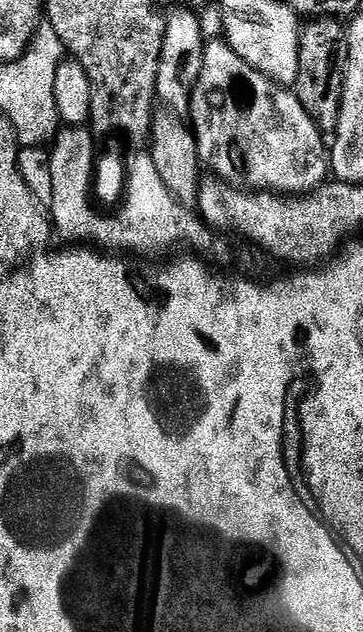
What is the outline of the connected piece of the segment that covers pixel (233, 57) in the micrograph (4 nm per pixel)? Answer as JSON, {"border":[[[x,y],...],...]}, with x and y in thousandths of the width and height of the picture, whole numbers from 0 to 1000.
{"border":[[[612,62],[565,66],[556,111],[523,152],[518,191],[545,222],[545,244],[581,275],[647,294],[691,302],[741,302],[769,309],[857,305],[904,280],[904,229],[876,196],[837,176],[826,157],[785,134],[744,127],[697,109]]]}

